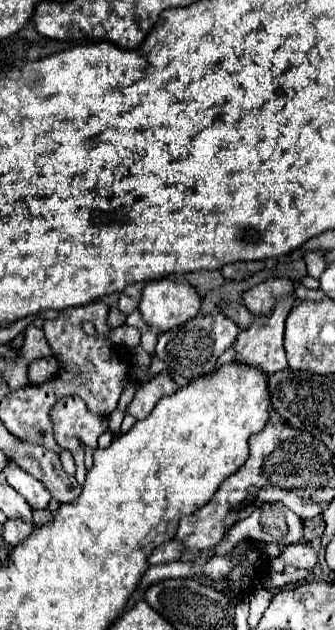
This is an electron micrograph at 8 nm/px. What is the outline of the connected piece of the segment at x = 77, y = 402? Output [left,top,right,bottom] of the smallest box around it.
[50,396,108,484]

